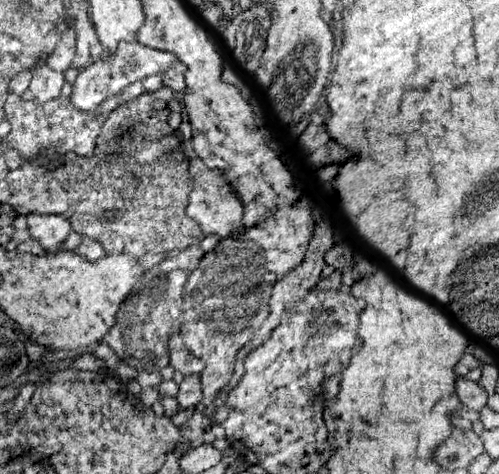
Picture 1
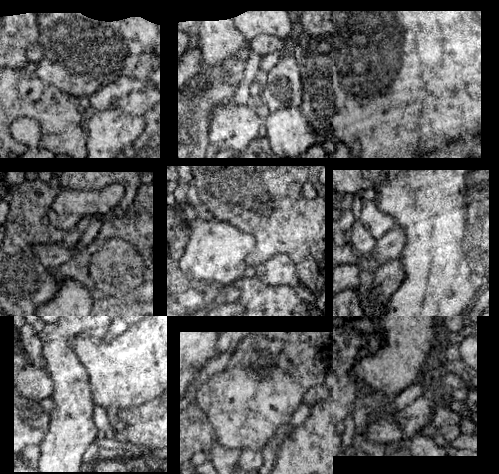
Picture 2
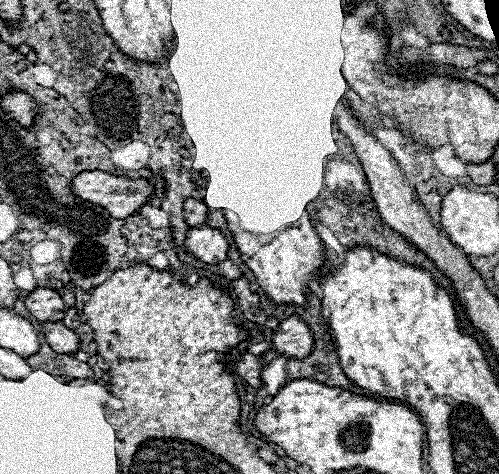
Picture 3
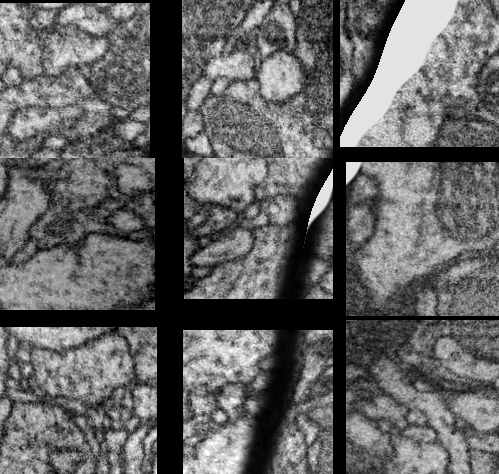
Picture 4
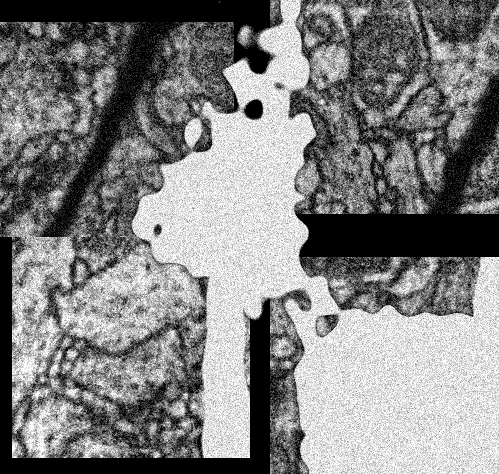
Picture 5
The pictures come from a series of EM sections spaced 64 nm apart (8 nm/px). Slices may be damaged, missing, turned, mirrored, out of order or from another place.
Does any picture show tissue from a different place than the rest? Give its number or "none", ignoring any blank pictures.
3

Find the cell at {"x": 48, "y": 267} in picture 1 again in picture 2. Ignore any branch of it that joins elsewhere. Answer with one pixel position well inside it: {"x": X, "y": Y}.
{"x": 154, "y": 355}

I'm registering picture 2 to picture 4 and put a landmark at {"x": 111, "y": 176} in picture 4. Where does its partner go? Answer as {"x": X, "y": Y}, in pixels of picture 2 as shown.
{"x": 141, "y": 257}

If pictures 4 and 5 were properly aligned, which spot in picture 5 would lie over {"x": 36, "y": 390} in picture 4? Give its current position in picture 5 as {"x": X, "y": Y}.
{"x": 70, "y": 384}

